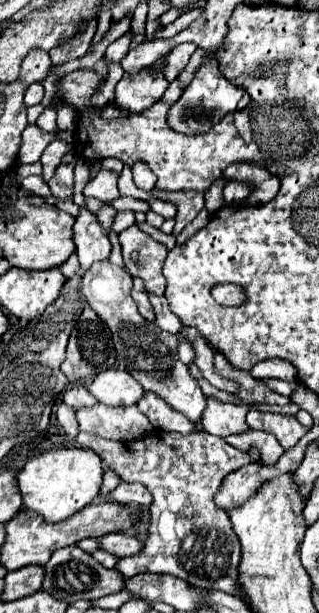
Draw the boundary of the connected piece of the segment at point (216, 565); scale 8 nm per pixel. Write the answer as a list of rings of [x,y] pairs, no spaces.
[[[158,431],[158,434],[150,433],[143,437],[125,442],[85,432],[76,437],[81,447],[96,451],[104,463],[120,475],[120,479],[142,483],[154,497],[150,505],[146,551],[134,557],[121,558],[116,563],[116,571],[124,577],[140,573],[168,573],[202,589],[218,589],[236,595],[240,543],[232,531],[228,513],[216,507],[212,499],[224,475],[252,463],[252,457],[206,431],[192,431],[188,435]]]

